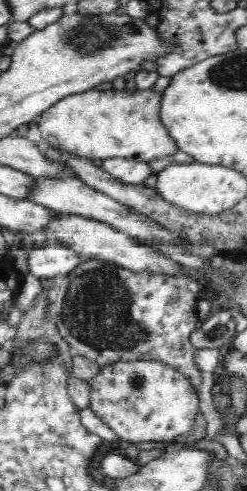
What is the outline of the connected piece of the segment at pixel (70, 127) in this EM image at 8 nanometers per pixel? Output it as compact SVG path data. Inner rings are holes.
M130 85L122 91L95 89L69 94L40 114L37 126L41 131L41 143L45 147L60 148L83 158L126 158L135 160L153 160L159 156L169 156L177 152L177 143L171 138L161 119L161 94L144 87Z

